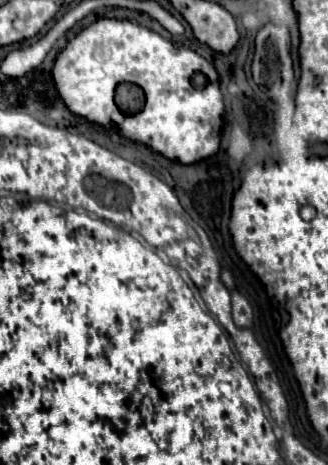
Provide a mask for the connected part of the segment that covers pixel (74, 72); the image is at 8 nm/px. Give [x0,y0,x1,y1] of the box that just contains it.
[53,18,223,164]

